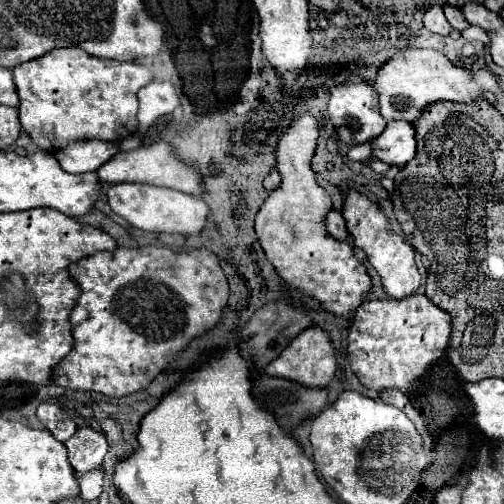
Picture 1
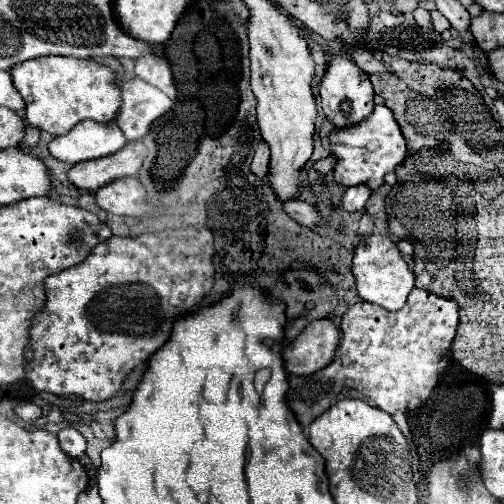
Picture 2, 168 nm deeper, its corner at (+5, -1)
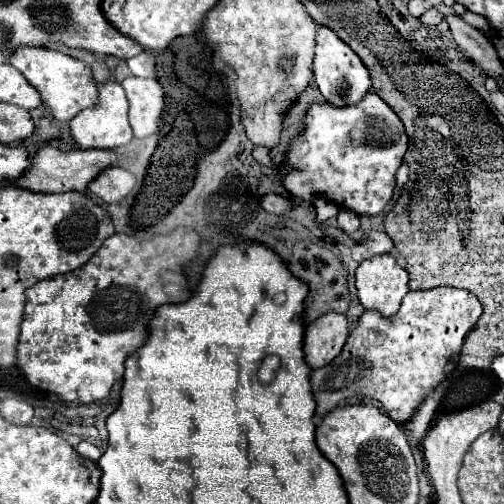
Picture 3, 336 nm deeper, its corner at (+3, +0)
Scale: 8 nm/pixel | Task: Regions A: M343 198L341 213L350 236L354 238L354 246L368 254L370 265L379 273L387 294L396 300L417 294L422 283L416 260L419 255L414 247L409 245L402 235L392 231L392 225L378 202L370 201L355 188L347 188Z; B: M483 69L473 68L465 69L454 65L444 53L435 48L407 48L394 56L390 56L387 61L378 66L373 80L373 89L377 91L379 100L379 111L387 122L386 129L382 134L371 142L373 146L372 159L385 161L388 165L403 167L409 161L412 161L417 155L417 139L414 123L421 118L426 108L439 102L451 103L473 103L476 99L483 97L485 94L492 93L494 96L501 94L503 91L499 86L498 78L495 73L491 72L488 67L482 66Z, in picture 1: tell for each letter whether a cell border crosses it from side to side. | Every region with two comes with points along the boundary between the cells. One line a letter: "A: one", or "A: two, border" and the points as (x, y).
A: one
B: two, border (387, 122), (402, 119), (413, 124)

